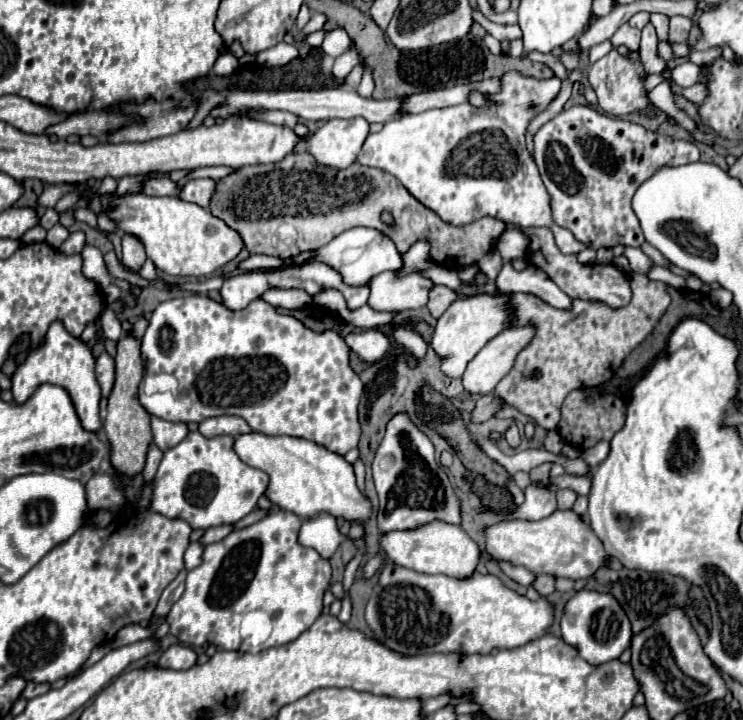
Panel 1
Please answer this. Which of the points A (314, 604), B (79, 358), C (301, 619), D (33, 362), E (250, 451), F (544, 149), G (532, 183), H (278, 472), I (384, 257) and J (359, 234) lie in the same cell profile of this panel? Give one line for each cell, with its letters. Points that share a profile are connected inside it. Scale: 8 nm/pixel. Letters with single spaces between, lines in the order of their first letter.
A C
B D
E H
F
G
I J

